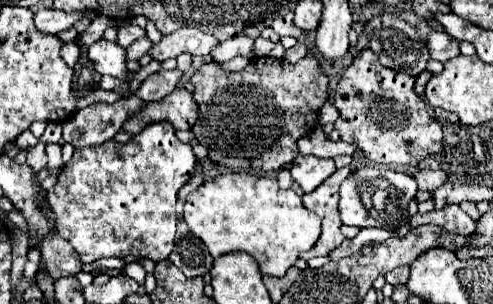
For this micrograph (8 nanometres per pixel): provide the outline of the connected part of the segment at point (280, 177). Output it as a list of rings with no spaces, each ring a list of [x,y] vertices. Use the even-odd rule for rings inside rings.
[[[279,170],[279,172],[277,172],[277,182],[279,182],[279,186],[281,186],[281,188],[291,188],[291,190],[295,190],[297,194],[301,194],[301,196],[303,196],[303,192],[299,192],[299,186],[297,186],[297,184],[295,184],[295,180],[291,178],[289,170]]]

